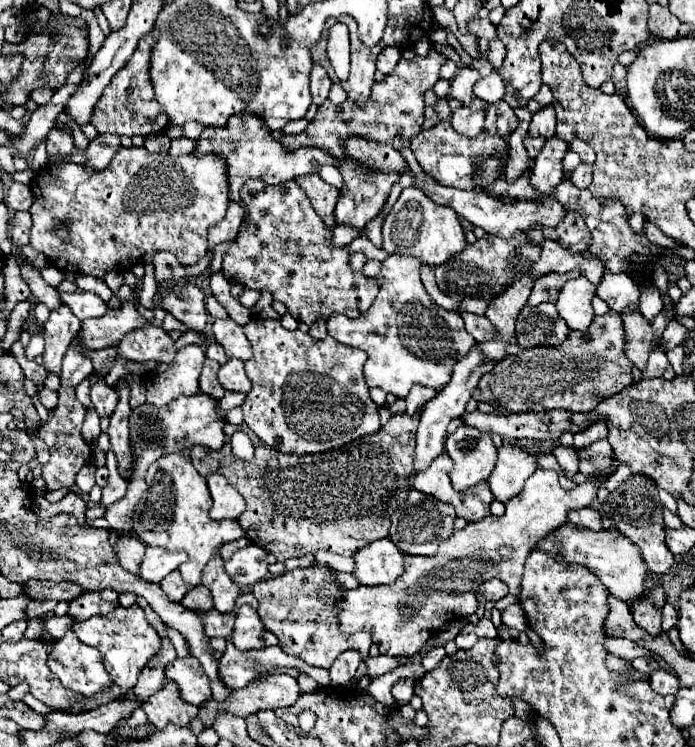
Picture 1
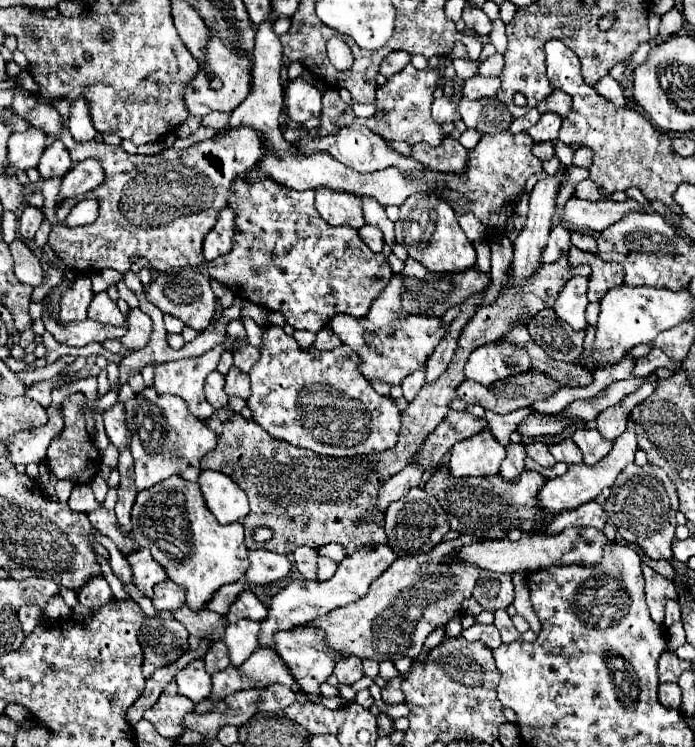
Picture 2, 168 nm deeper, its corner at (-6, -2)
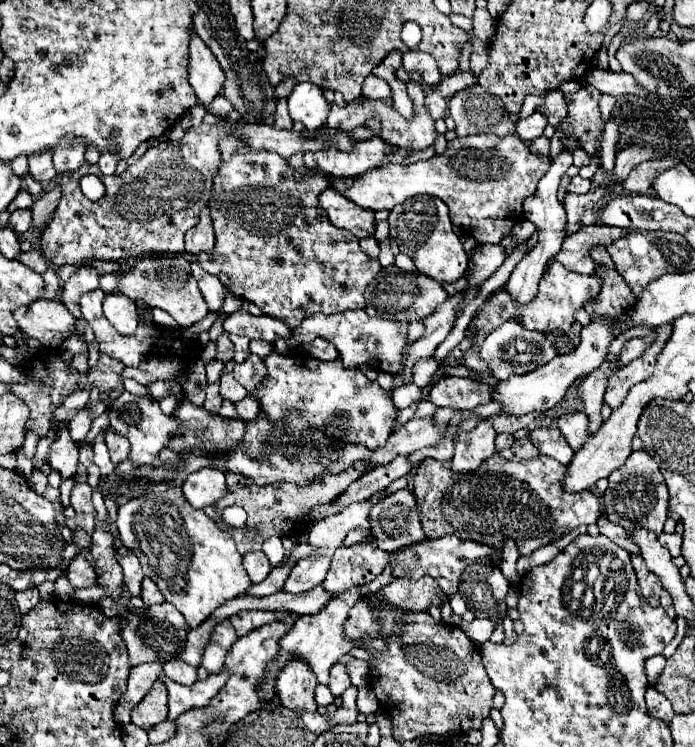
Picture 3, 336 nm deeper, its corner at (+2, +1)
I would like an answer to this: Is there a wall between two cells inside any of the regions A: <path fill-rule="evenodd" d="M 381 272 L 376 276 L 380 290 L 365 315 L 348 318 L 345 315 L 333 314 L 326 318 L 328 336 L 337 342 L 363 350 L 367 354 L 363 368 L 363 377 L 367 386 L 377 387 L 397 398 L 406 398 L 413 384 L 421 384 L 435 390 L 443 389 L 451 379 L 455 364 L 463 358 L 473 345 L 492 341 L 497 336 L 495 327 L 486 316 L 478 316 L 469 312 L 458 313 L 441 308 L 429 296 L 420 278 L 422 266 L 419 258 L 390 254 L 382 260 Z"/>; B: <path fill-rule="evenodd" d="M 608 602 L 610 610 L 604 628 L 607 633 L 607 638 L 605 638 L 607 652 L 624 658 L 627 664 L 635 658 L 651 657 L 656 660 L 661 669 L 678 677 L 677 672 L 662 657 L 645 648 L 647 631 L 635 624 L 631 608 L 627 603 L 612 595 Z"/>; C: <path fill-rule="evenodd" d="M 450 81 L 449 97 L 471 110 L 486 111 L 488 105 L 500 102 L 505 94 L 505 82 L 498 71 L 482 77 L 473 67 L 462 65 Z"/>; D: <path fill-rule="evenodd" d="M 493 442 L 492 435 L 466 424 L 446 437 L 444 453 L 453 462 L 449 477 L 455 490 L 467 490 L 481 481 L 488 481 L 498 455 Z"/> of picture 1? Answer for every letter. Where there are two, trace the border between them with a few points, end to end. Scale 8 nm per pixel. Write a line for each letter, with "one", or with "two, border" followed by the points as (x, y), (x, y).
A: two, border (460, 313), (464, 328), (477, 343)
B: two, border (607, 637), (626, 637), (644, 648)
C: two, border (481, 76), (472, 86), (472, 91), (488, 104)
D: one

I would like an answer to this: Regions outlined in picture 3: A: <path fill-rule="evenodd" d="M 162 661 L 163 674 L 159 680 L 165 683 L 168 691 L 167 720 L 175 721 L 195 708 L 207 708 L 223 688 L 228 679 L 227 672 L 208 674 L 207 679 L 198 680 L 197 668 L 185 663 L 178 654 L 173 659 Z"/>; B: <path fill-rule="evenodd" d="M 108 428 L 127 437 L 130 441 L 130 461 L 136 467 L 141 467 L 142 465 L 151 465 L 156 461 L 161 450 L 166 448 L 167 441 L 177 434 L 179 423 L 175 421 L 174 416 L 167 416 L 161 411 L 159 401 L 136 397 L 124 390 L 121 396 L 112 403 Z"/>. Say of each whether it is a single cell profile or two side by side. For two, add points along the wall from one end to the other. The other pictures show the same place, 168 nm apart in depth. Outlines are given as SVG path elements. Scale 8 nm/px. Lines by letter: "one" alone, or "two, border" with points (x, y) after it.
A: two, border (163, 674), (183, 685), (191, 685), (197, 680)
B: one

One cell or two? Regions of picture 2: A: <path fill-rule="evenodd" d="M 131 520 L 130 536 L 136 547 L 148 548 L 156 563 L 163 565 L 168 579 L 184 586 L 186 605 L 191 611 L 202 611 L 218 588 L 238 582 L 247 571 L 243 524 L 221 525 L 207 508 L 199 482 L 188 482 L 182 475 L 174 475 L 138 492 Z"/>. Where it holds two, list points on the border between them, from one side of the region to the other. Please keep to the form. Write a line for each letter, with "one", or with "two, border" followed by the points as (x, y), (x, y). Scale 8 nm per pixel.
A: one

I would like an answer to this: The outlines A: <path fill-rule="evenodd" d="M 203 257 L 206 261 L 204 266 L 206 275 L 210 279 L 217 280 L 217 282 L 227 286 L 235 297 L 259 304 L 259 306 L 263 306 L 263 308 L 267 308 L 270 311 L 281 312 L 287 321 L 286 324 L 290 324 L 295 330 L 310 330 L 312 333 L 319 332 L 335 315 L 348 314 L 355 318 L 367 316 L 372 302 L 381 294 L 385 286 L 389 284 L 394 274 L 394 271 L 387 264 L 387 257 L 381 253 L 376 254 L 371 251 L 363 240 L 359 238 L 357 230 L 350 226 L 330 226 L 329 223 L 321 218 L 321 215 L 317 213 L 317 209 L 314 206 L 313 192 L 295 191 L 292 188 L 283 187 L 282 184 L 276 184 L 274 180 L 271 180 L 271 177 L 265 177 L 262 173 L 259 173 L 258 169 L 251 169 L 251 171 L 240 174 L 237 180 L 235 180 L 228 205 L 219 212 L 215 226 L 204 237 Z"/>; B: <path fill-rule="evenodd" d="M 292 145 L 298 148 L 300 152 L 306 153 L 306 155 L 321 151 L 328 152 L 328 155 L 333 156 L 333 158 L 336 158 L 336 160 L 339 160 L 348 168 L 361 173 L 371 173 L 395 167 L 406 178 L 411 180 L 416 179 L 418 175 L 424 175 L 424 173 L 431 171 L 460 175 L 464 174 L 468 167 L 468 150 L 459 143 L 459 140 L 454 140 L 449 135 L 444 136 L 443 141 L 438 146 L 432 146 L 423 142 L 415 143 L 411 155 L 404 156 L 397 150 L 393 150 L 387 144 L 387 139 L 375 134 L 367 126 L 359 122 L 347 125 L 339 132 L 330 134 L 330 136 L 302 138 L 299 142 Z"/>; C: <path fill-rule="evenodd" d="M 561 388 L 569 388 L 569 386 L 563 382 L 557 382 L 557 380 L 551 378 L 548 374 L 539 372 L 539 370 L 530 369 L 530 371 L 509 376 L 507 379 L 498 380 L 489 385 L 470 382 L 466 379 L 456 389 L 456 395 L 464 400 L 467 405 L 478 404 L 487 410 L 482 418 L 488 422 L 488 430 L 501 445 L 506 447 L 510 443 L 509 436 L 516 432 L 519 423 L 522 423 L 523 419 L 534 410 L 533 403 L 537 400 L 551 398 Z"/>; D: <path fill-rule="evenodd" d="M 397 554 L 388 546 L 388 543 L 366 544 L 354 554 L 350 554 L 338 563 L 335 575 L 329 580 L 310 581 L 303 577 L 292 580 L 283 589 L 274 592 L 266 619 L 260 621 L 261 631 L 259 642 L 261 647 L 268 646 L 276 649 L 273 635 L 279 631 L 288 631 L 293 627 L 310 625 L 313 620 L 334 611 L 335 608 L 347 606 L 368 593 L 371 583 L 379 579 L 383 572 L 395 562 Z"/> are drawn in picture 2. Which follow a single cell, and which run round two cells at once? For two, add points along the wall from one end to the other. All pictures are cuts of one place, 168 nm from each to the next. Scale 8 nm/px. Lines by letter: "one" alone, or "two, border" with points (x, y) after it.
A: two, border (228, 204), (235, 213), (232, 247), (225, 253), (206, 261)
B: two, border (411, 154), (413, 158), (424, 163), (432, 170)
C: two, border (487, 411), (490, 410), (499, 414), (508, 413), (519, 408), (528, 408), (531, 411)
D: one

